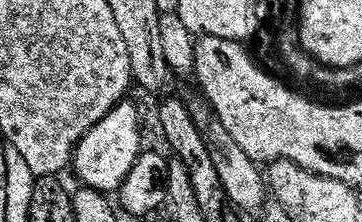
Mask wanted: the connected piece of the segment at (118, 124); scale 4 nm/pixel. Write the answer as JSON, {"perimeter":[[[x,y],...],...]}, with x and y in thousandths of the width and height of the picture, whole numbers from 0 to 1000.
{"perimeter":[[[337,459],[273,550],[273,568],[251,568],[240,604],[213,649],[202,685],[199,770],[213,770],[221,824],[240,847],[257,847],[265,865],[293,874],[320,869],[362,784],[362,748],[390,707],[395,653],[390,653],[390,523],[378,486],[359,459]]]}

